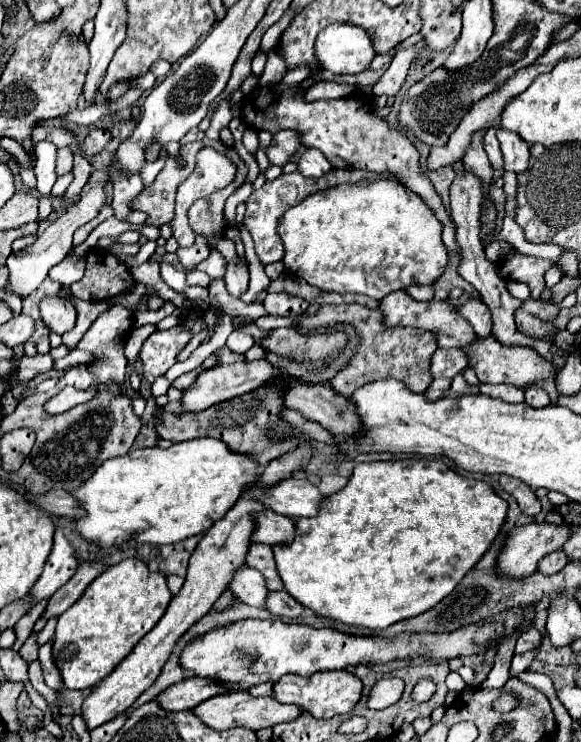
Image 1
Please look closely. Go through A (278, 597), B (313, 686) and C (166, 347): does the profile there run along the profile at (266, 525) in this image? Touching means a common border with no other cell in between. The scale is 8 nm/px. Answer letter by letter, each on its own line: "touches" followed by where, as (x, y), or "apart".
A: apart
B: apart
C: apart

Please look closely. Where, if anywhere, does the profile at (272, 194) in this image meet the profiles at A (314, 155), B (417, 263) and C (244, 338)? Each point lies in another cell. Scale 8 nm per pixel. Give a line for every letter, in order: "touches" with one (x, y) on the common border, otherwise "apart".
A: touches (311, 176)
B: touches (315, 192)
C: apart

